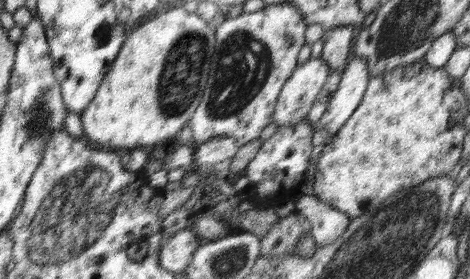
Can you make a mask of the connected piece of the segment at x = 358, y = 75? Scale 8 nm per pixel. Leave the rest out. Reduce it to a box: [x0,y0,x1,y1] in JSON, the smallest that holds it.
[313,56,370,136]

